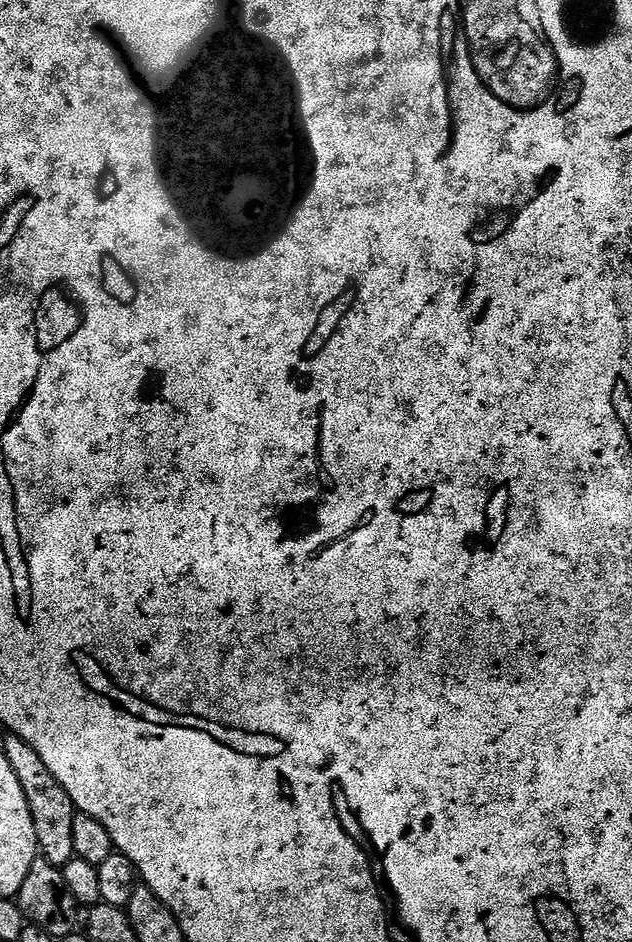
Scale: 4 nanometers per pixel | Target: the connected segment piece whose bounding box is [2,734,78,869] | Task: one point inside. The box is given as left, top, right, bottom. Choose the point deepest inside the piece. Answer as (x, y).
(52, 809)

